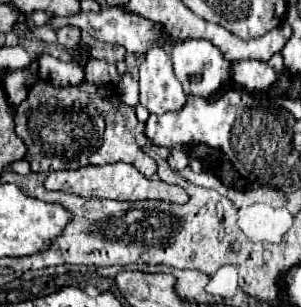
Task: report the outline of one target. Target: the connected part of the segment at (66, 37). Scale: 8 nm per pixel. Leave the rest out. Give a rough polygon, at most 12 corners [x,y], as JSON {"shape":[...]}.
{"shape":[[62,26],[58,44],[68,50],[80,42],[80,30],[76,26]]}

